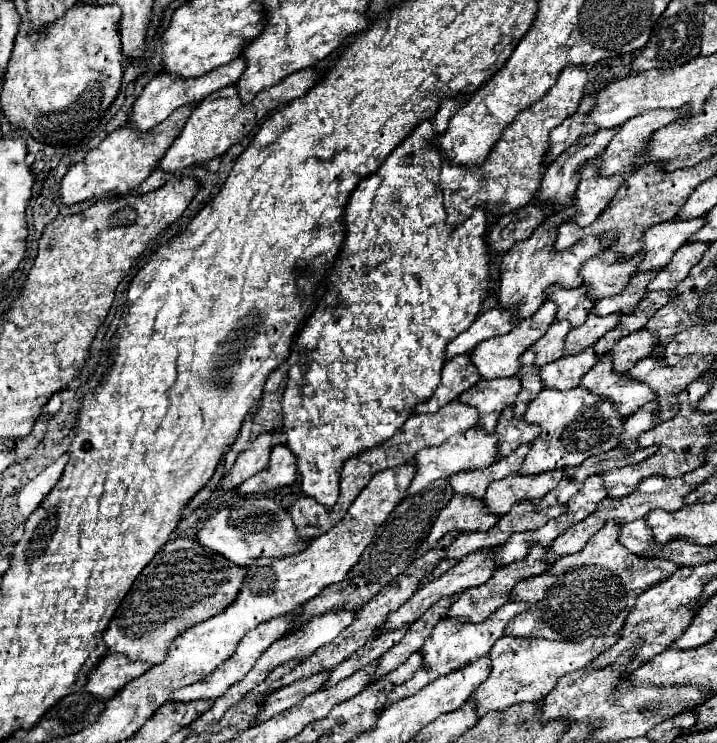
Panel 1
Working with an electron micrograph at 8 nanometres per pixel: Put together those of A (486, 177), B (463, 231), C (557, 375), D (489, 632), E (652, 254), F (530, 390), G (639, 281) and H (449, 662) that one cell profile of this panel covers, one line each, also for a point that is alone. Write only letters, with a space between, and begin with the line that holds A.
A
B
C
D H
E
F
G

